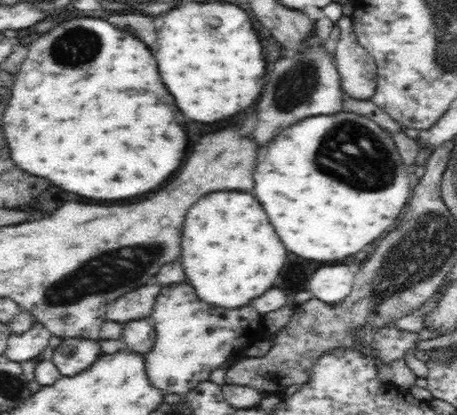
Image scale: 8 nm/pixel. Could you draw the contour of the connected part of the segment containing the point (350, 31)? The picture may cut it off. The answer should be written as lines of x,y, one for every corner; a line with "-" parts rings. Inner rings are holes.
343,16
335,24
340,28
340,37
334,61
342,89
347,97
370,100
377,84
375,59
358,43
351,17

